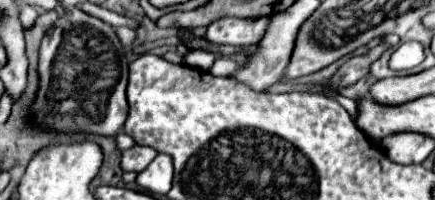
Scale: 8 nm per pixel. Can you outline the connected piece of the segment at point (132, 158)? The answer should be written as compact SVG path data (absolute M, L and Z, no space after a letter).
M134 145L132 149L128 149L128 151L122 153L122 157L120 157L120 169L122 171L136 171L136 173L140 173L142 169L146 169L152 163L152 159L156 155L158 153L154 149L150 149L150 147Z

